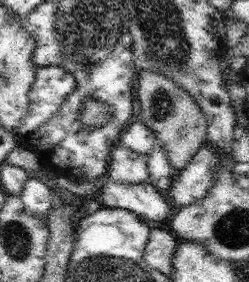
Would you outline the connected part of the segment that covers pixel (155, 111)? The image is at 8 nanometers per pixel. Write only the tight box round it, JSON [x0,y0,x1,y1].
[136,69,208,172]

